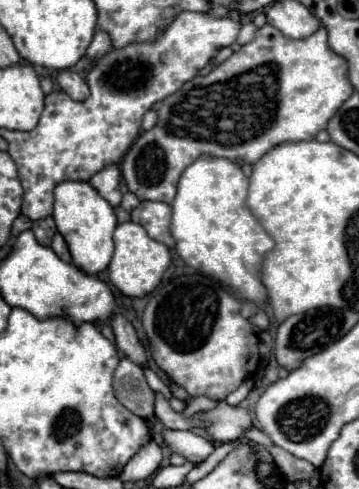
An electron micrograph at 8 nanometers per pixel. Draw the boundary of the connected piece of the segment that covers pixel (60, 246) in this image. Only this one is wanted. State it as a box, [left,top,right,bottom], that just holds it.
[52,233,70,261]

